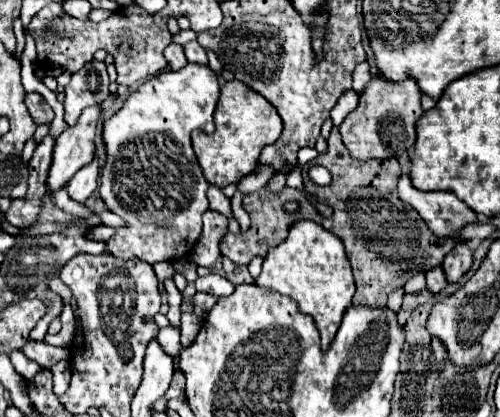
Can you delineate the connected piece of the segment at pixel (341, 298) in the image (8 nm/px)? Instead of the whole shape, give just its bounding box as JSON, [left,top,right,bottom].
[256,220,356,352]

